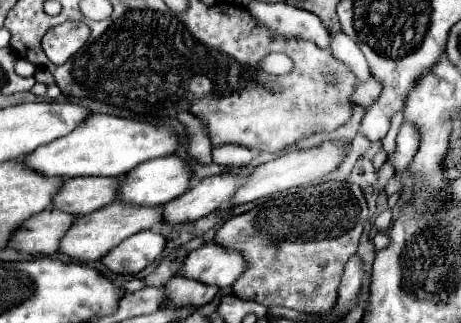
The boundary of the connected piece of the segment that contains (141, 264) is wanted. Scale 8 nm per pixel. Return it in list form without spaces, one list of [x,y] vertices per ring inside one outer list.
[[[143,231],[131,235],[121,245],[111,249],[103,265],[119,275],[135,275],[151,265],[167,247],[167,239],[157,231]]]

